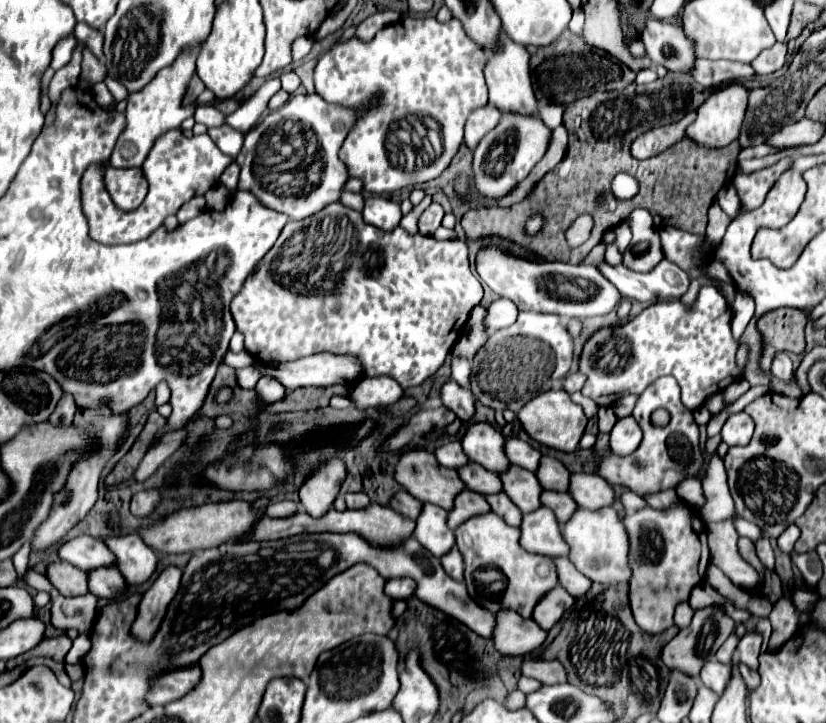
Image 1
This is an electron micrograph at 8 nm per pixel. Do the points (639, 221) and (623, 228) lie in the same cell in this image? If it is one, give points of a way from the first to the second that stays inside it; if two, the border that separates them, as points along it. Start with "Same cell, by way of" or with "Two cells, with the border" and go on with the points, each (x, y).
Two cells, with the border (623, 254), (625, 253), (625, 250), (628, 249), (628, 247), (630, 246), (633, 237), (630, 224), (627, 221)

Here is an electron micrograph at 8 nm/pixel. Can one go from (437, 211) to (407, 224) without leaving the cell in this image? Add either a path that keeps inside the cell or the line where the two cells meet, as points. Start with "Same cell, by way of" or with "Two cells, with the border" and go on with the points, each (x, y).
Two cells, with the border (418, 223), (418, 219), (420, 218), (420, 215), (422, 214), (422, 211), (424, 209)

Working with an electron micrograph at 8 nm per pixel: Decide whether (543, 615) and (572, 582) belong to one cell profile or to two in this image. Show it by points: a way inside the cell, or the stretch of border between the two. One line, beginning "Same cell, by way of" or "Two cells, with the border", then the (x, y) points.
Two cells, with the border (559, 586), (564, 587), (564, 589), (566, 589), (566, 591), (568, 591), (568, 593), (570, 593), (572, 597), (575, 597), (579, 602)

